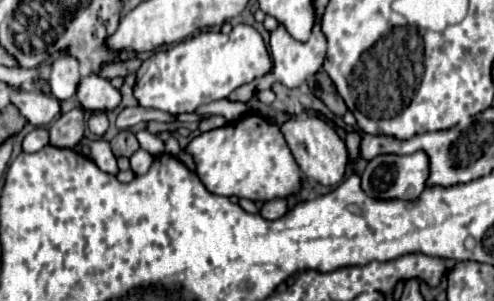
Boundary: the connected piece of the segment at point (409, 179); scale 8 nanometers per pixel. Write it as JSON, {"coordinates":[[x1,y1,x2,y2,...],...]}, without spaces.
{"coordinates":[[416,151,410,155,376,155,368,161,368,165,362,171,362,189,368,197,390,201,390,199,418,199,418,195,426,187,428,179,428,155,424,151]]}

